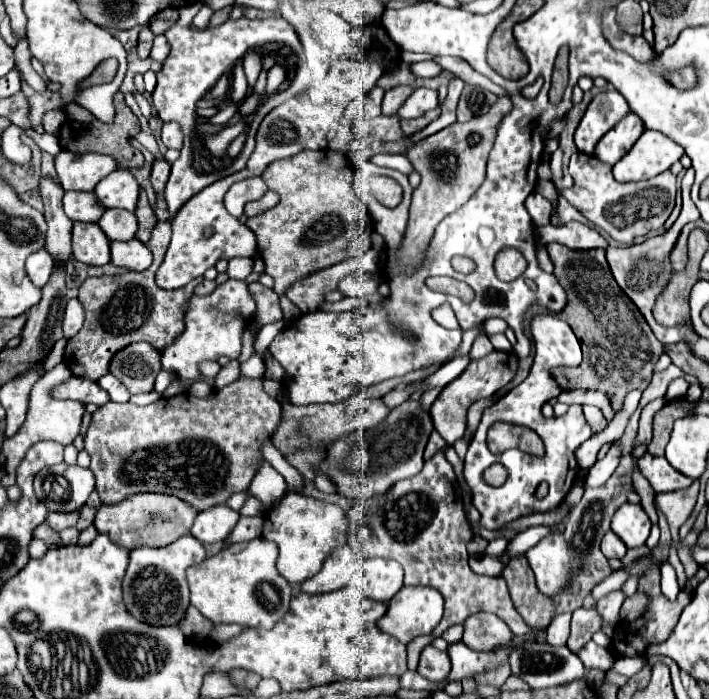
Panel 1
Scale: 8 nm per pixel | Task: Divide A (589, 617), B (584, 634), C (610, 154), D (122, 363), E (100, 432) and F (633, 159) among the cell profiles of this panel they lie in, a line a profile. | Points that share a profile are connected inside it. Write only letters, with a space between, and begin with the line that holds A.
A B
C
D
E
F

